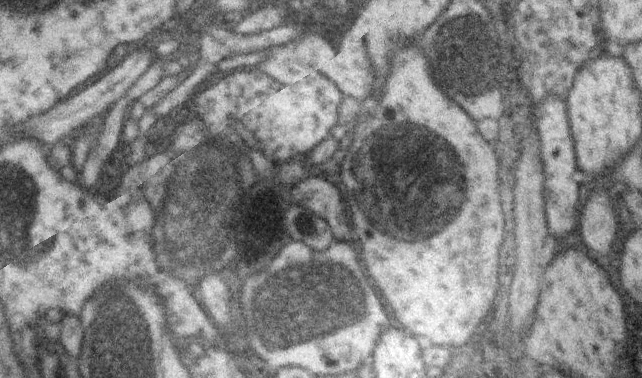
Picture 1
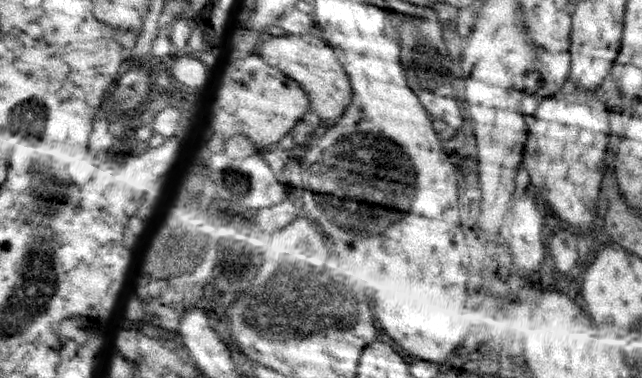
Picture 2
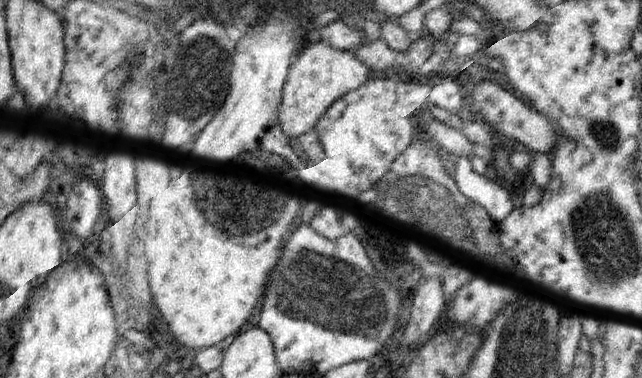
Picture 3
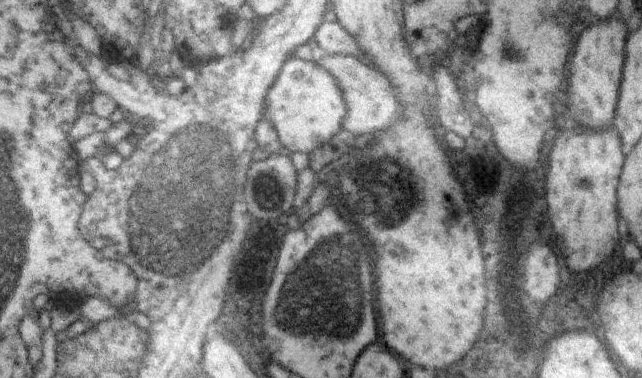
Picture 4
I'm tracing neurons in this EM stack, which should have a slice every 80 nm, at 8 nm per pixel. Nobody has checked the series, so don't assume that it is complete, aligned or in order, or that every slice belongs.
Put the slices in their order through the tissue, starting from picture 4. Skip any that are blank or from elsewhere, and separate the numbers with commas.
4, 2, 3, 1

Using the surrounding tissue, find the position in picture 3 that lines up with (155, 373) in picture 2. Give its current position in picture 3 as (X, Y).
(462, 368)

